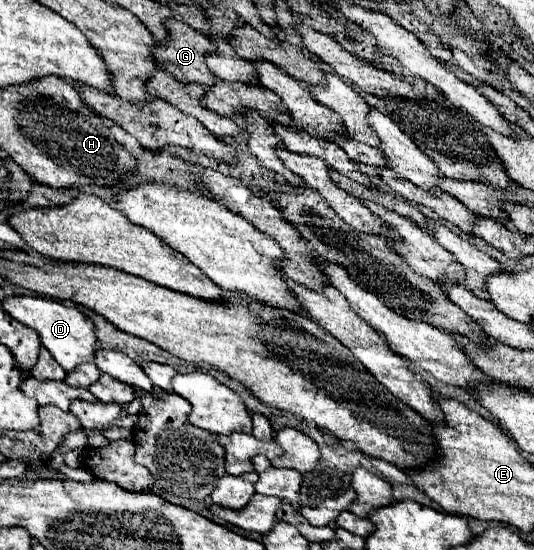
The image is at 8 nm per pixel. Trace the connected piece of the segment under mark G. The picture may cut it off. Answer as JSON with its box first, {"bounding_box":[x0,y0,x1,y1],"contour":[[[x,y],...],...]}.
{"bounding_box":[156,18,218,86],"contour":[[[172,18],[172,20],[168,22],[168,34],[170,34],[170,38],[168,38],[170,42],[168,42],[168,44],[166,44],[166,42],[160,44],[160,48],[156,50],[156,56],[158,56],[158,60],[162,62],[162,68],[164,68],[166,72],[170,72],[170,74],[172,74],[178,82],[182,82],[182,84],[214,86],[214,84],[218,82],[218,78],[216,78],[214,72],[206,66],[206,56],[216,50],[214,42],[212,42],[208,36],[192,30],[188,24],[184,24],[182,20],[176,20],[176,18]]]}

